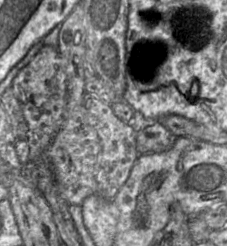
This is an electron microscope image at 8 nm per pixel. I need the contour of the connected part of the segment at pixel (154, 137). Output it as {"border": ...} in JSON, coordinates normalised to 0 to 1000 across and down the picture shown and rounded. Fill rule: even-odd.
{"border":[[[599,455],[590,496],[568,504],[604,528],[599,602],[612,630],[740,614],[780,565],[709,496],[643,492]]]}

